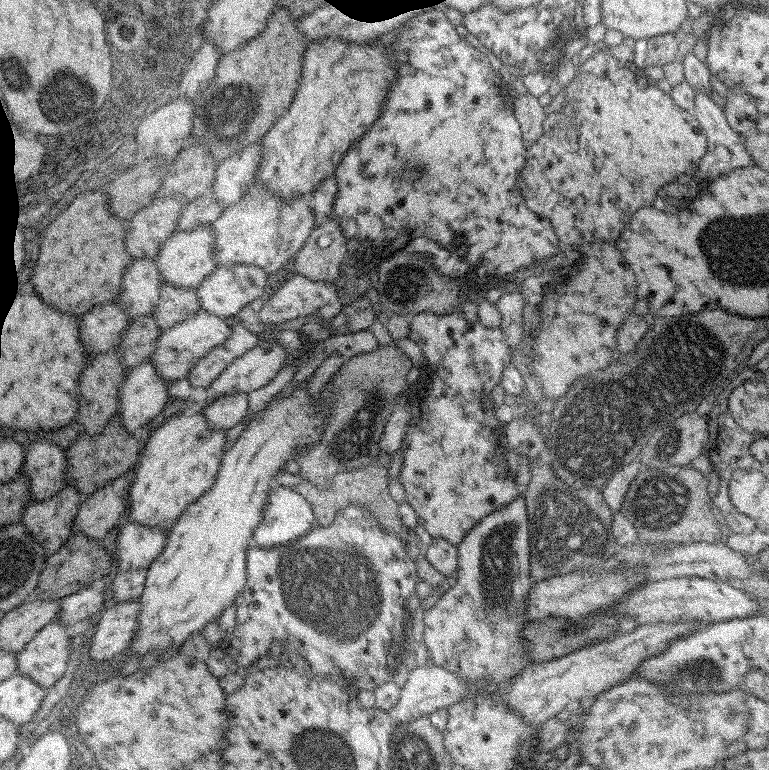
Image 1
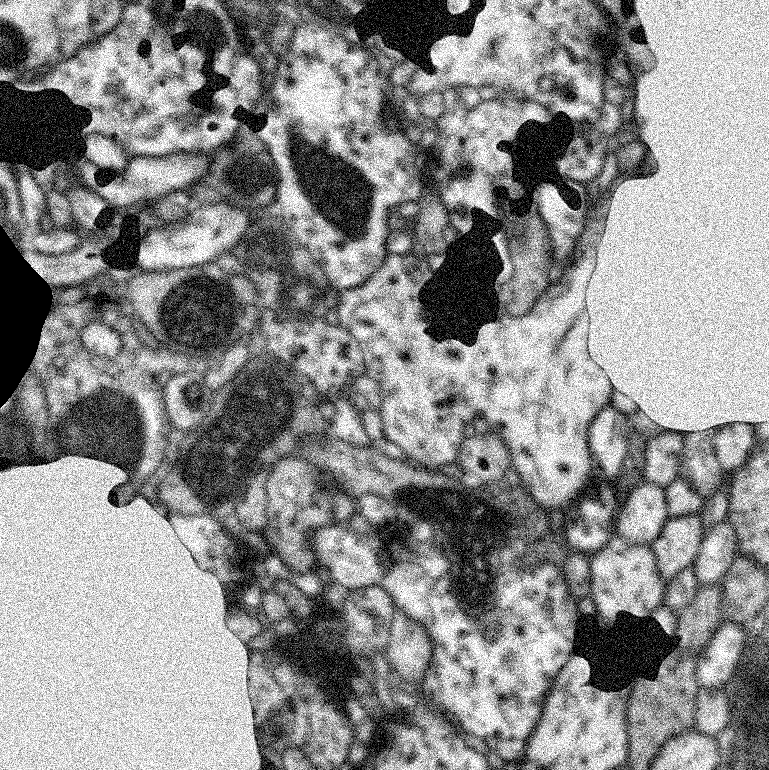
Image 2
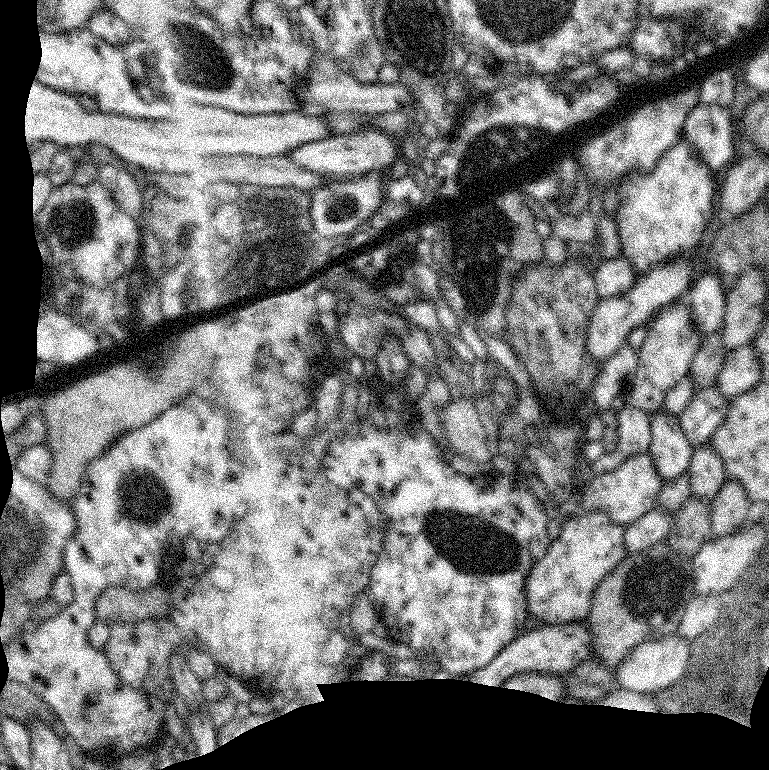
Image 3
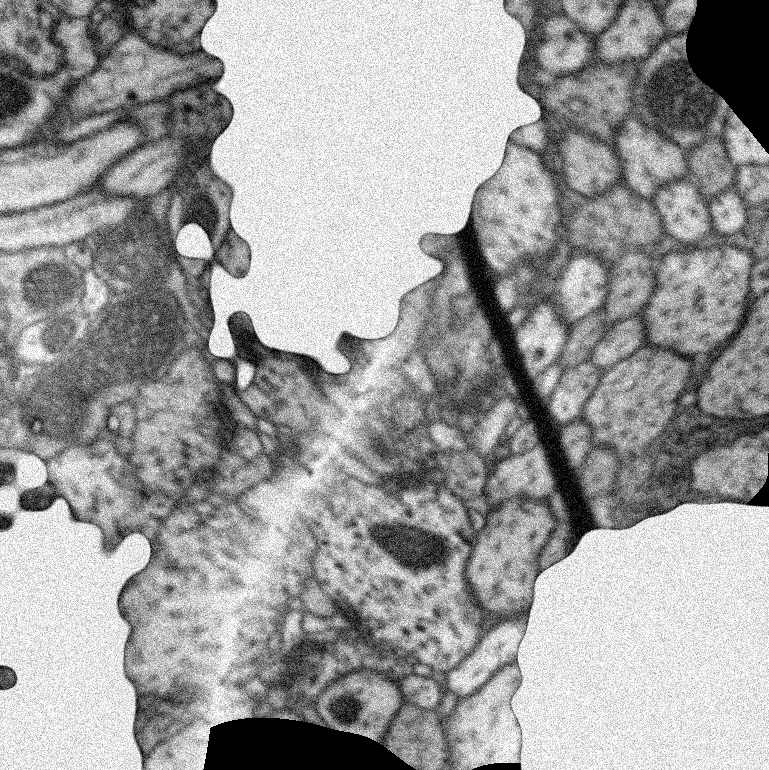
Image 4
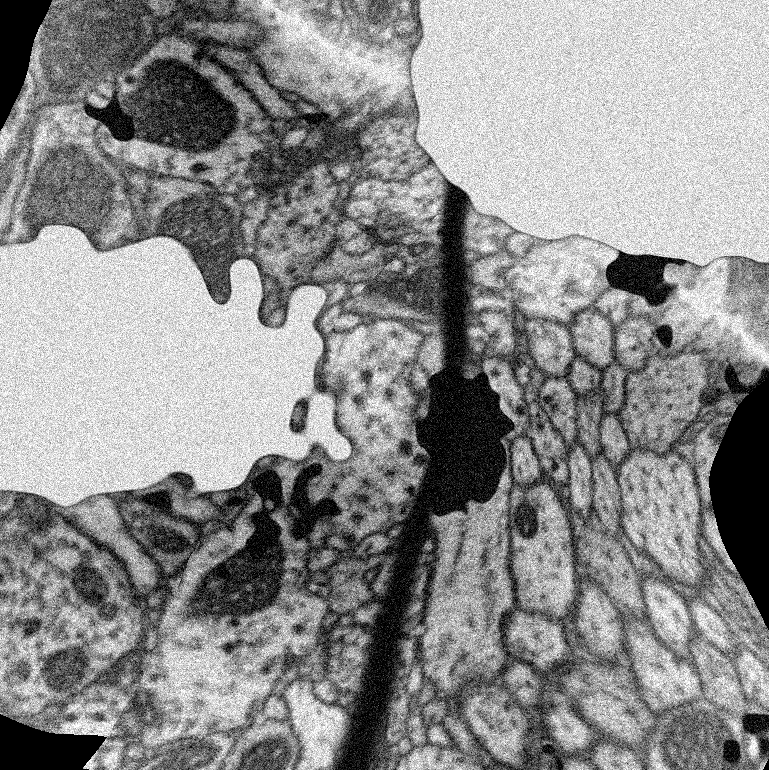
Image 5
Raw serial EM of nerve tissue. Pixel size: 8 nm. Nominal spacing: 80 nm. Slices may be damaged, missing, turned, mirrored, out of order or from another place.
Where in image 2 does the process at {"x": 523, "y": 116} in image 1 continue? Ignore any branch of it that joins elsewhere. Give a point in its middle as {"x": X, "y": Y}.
{"x": 410, "y": 648}

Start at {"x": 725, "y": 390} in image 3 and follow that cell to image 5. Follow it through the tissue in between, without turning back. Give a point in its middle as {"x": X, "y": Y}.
{"x": 613, "y": 440}

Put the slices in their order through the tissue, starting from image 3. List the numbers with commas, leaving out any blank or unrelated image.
3, 4, 1, 5, 2

